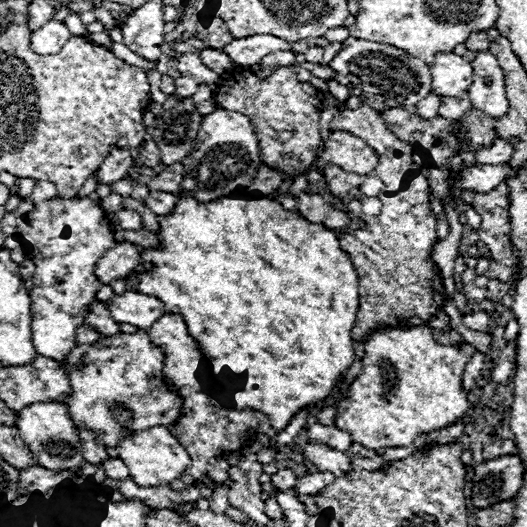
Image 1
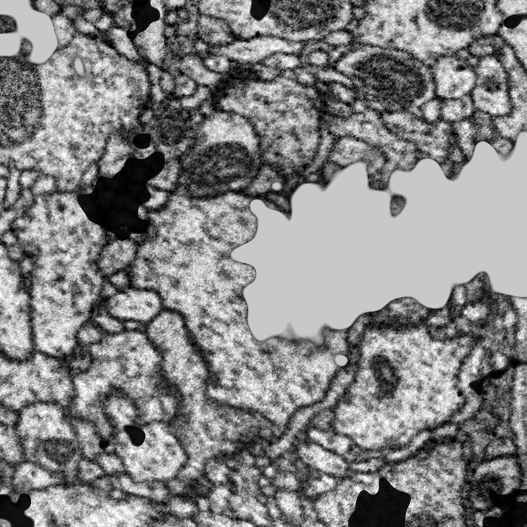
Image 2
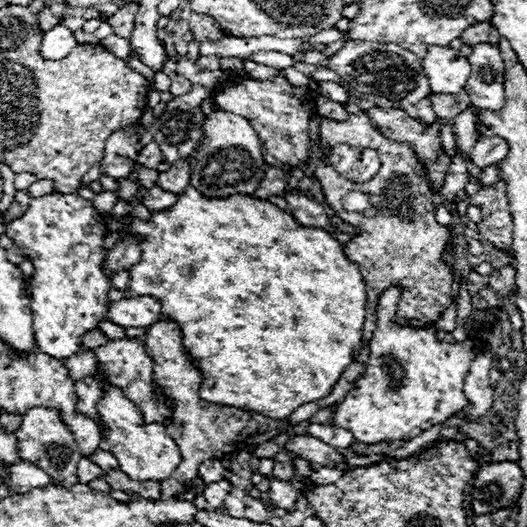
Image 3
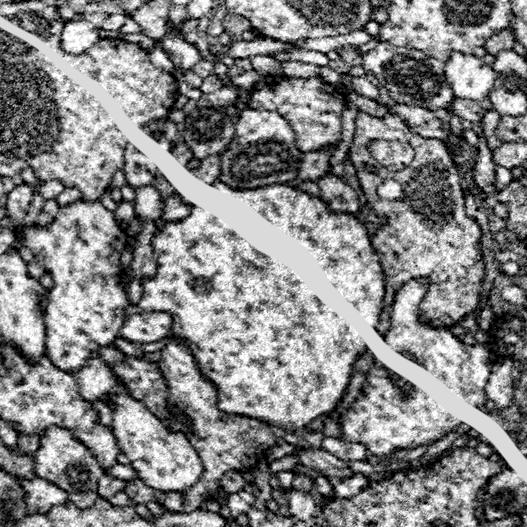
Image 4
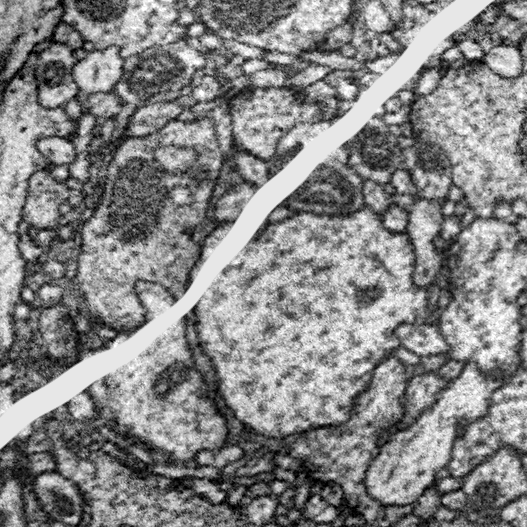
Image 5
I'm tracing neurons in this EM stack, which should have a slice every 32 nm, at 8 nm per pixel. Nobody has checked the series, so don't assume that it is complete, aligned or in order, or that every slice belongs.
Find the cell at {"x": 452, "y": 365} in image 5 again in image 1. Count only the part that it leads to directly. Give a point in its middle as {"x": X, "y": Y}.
{"x": 85, "y": 335}

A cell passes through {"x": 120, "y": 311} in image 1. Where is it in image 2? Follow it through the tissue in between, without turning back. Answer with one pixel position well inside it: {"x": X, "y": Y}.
{"x": 142, "y": 305}

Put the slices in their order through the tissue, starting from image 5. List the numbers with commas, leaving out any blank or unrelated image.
5, 4, 3, 2, 1

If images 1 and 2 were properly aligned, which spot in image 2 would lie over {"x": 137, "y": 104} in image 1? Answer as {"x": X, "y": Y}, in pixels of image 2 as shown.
{"x": 137, "y": 102}

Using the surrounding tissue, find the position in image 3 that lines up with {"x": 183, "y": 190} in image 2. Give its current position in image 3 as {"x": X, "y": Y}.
{"x": 192, "y": 193}

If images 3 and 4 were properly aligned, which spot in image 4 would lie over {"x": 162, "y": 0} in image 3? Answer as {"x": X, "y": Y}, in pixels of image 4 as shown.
{"x": 192, "y": 0}

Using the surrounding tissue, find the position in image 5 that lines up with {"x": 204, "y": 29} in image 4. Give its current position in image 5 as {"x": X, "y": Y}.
{"x": 371, "y": 40}

